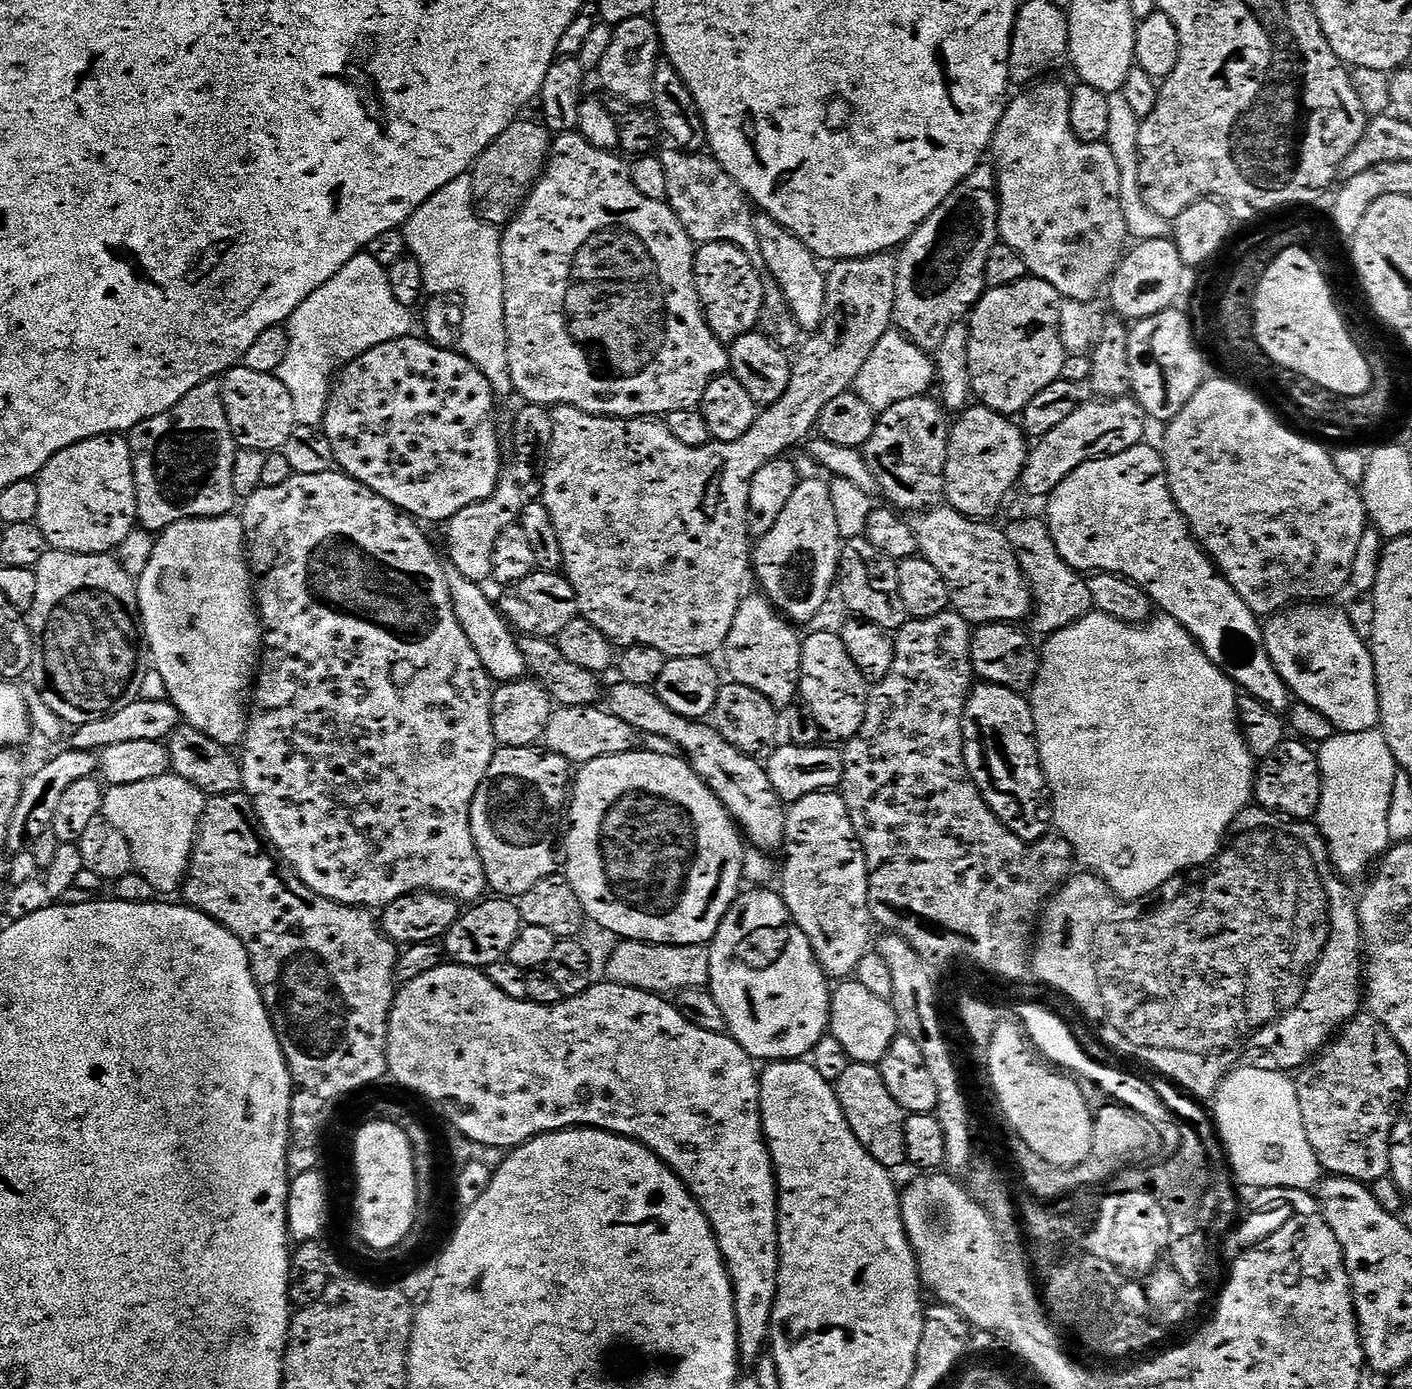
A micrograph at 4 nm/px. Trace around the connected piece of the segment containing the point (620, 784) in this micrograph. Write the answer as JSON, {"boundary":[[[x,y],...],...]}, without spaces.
{"boundary":[[[629,750],[627,752],[615,752],[610,756],[596,756],[586,759],[579,765],[580,773],[572,786],[572,805],[568,808],[568,833],[564,836],[564,862],[566,870],[562,873],[563,879],[576,896],[577,905],[584,908],[590,919],[600,928],[613,932],[620,940],[645,940],[647,944],[675,944],[687,945],[692,931],[703,922],[712,900],[720,886],[722,872],[726,862],[732,854],[724,845],[724,840],[732,836],[734,822],[728,815],[728,811],[720,804],[720,799],[715,796],[708,787],[694,774],[694,770],[688,765],[688,761],[676,754],[663,756],[657,752],[643,750]]]}

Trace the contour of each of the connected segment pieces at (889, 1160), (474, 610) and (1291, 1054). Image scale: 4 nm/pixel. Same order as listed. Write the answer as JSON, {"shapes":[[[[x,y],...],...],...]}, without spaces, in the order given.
{"shapes":[[[[845,1063],[845,1068],[834,1080],[835,1107],[844,1115],[854,1138],[862,1142],[862,1146],[879,1164],[892,1166],[896,1159],[902,1156],[902,1134],[898,1129],[898,1109],[894,1098],[890,1098],[890,1092],[880,1077],[879,1067],[871,1064]]],[[[453,575],[446,586],[448,607],[455,616],[458,626],[466,634],[470,646],[476,652],[476,658],[481,669],[484,668],[494,680],[511,682],[521,679],[526,669],[517,641],[507,633],[509,627],[503,616],[497,612],[495,605],[486,598],[483,587],[479,583],[464,576]]],[[[1359,931],[1344,932],[1340,938],[1329,940],[1322,946],[1322,951],[1316,960],[1319,971],[1316,972],[1316,980],[1312,982],[1310,1002],[1306,1002],[1305,1008],[1299,1008],[1292,1012],[1291,1016],[1283,1015],[1278,1024],[1269,1023],[1253,1033],[1255,1046],[1264,1050],[1273,1060],[1273,1064],[1279,1071],[1292,1072],[1303,1067],[1305,1062],[1316,1054],[1329,1041],[1335,1033],[1338,1025],[1345,1023],[1349,1017],[1357,1011],[1362,1004],[1362,937]]]]}

